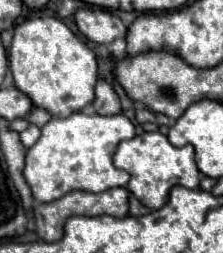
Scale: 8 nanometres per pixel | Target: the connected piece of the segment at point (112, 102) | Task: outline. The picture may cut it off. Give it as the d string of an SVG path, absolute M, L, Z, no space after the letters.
M100 80L96 84L96 100L92 102L92 106L94 106L94 110L98 114L104 114L104 116L108 116L108 114L120 114L120 98L114 92L114 88L112 88L110 82Z

